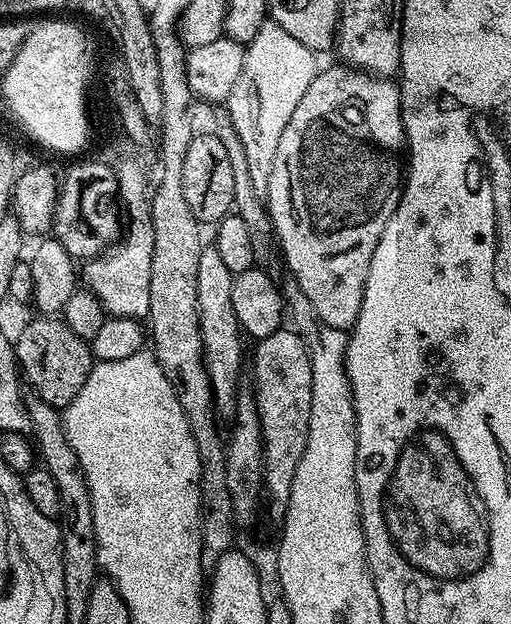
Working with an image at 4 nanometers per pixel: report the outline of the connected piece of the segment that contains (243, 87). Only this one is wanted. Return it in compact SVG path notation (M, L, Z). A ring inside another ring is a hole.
M272 20L261 24L261 32L246 43L241 76L237 76L237 84L233 84L229 92L225 109L231 117L229 126L235 130L245 150L256 195L263 199L267 196L269 172L273 172L273 160L277 156L277 140L281 140L289 116L293 116L301 96L305 96L305 88L313 84L317 73L315 59L315 51L293 39Z

